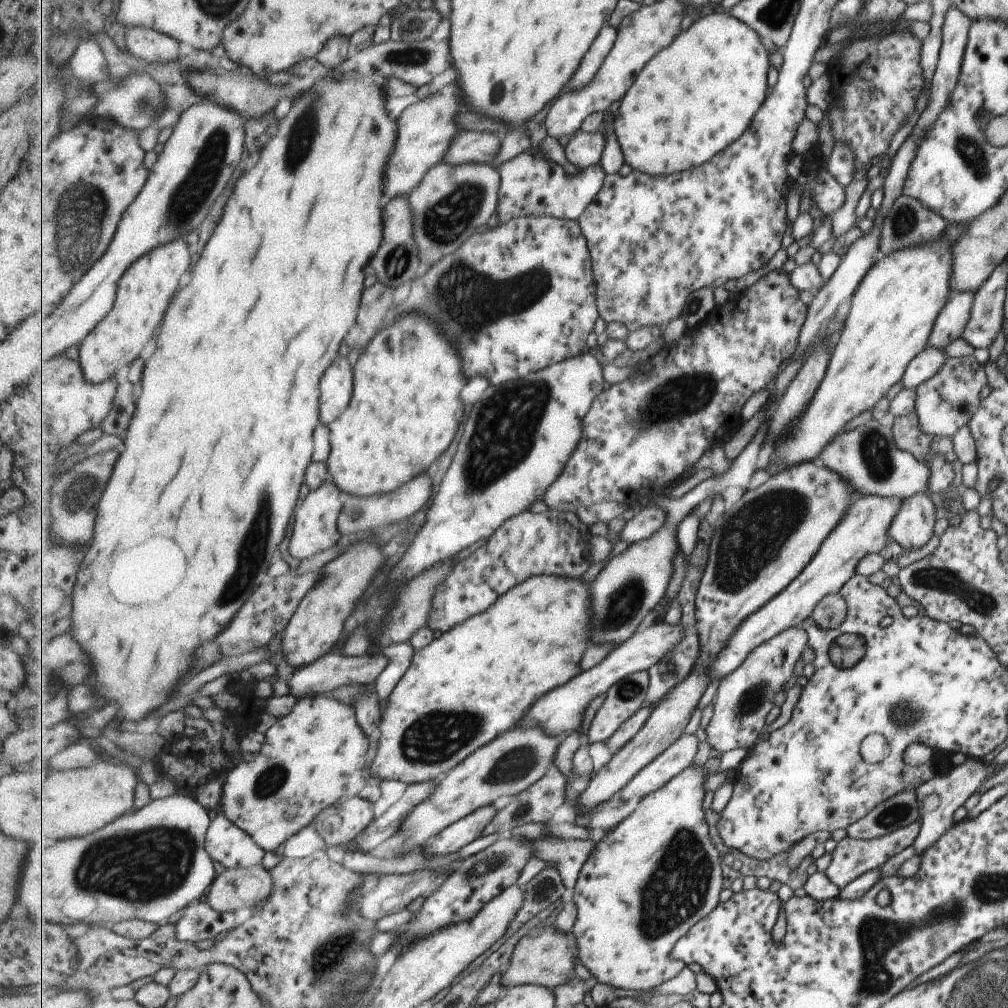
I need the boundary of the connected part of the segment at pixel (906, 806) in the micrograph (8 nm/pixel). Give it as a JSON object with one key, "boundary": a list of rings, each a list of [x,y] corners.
{"boundary":[[[916,790],[897,793],[878,804],[872,812],[847,829],[848,837],[855,839],[876,839],[914,822],[920,822],[920,802]]]}

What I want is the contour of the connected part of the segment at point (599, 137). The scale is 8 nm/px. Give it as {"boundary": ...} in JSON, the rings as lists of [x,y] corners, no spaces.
{"boundary":[[[603,129],[597,133],[582,130],[567,145],[567,158],[576,167],[584,169],[600,163],[606,147],[607,136]]]}

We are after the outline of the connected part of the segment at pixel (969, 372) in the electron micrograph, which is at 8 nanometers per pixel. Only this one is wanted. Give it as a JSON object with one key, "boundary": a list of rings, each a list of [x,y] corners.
{"boundary":[[[974,355],[949,358],[939,372],[916,388],[915,412],[919,428],[933,437],[954,437],[976,414],[981,402],[980,392],[986,384],[985,366],[977,362]]]}

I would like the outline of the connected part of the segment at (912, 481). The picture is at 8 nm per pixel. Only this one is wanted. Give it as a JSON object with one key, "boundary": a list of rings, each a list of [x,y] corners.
{"boundary":[[[870,419],[854,430],[840,432],[824,452],[820,452],[819,462],[844,478],[856,494],[855,498],[880,496],[904,501],[919,493],[929,495],[930,470],[926,463],[918,462],[910,452],[901,450],[894,441],[892,430],[878,420]]]}

